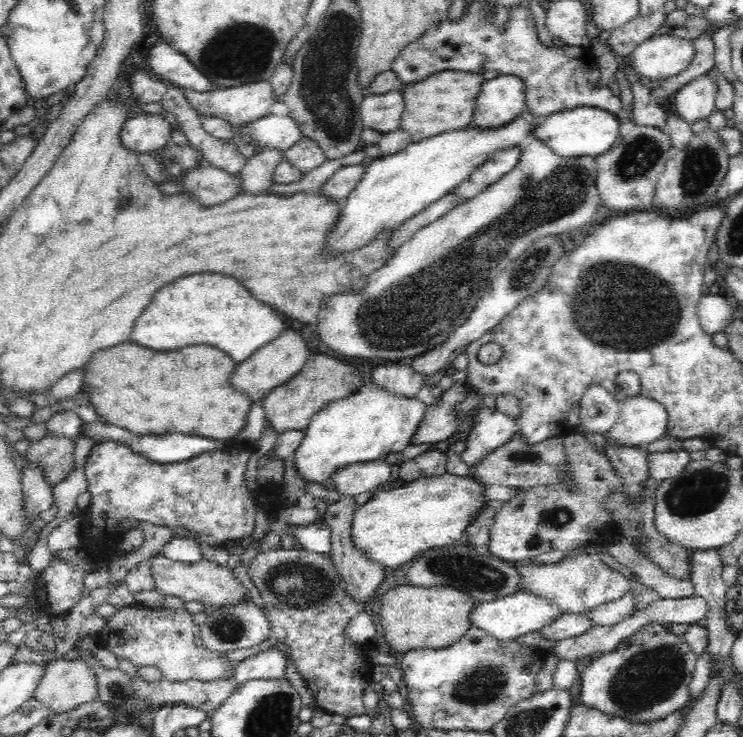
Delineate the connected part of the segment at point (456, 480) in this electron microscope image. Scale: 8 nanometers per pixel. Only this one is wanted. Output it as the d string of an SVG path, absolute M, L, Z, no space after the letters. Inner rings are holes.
M445 473L441 476L413 480L401 487L378 490L365 504L357 506L353 514L351 538L356 550L368 559L377 562L390 571L403 568L422 551L435 546L450 546L453 542L465 540L465 528L475 514L488 502L484 498L484 484L471 477L454 476Z

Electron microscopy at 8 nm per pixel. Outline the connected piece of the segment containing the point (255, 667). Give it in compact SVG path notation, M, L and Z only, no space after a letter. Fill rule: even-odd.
M273 647L243 659L234 667L235 673L232 678L235 679L237 685L244 684L248 680L266 677L286 679L286 657Z

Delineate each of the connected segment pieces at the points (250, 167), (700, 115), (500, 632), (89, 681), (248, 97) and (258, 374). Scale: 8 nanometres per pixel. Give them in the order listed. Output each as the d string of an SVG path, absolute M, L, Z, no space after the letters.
M262 148L251 158L247 159L245 167L241 170L242 192L240 194L268 193L273 183L273 172L276 165L282 160L284 149Z
M702 74L684 84L672 99L675 111L688 125L707 120L715 110L715 78Z
M519 589L508 596L498 596L495 600L482 602L474 608L470 619L471 626L476 626L496 640L506 641L515 640L523 634L541 630L542 627L548 626L562 614L561 608L555 602L549 602L546 597L538 595L533 591L524 591Z
M80 658L52 660L37 684L34 698L60 714L97 698L98 683L93 670Z
M266 80L260 82L252 82L248 86L238 86L238 88L217 88L212 91L196 92L194 90L185 89L183 91L189 105L196 110L197 113L204 115L216 116L218 119L224 120L233 128L240 125L246 125L250 122L256 122L260 118L264 118L270 114L270 106L278 100L275 100L271 86Z
M286 330L284 334L280 333L275 340L264 344L252 357L237 364L230 382L232 382L234 389L247 394L252 403L259 402L272 389L286 384L287 380L302 370L308 360L308 348L306 348L306 342L302 340L302 336L292 330Z

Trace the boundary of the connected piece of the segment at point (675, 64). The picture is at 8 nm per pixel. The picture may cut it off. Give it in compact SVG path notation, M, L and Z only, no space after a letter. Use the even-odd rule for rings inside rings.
M660 33L639 44L628 58L629 65L640 77L667 79L680 74L696 54L692 40Z

